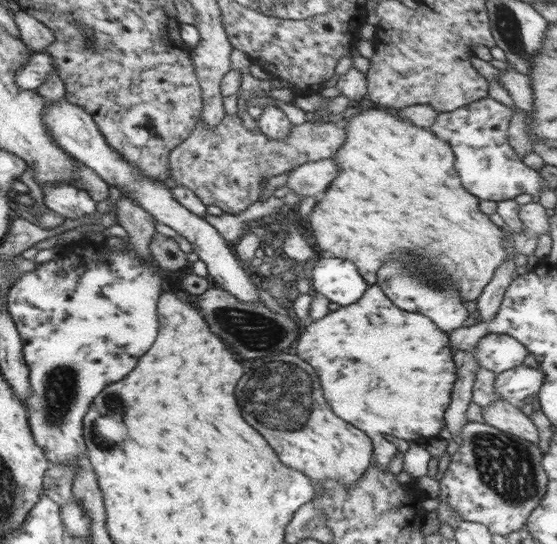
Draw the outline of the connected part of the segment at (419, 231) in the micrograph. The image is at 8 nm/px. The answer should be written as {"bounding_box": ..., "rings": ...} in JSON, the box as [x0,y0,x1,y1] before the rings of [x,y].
{"bounding_box":[307,107,510,302],"rings":[[[383,107],[359,110],[346,121],[343,147],[333,156],[338,175],[308,215],[307,225],[313,230],[318,251],[355,263],[369,286],[377,284],[377,274],[384,263],[399,255],[414,255],[430,264],[465,302],[479,299],[495,270],[510,255],[504,248],[502,228],[479,211],[480,199],[462,186],[451,147],[429,128],[416,126]]]}

